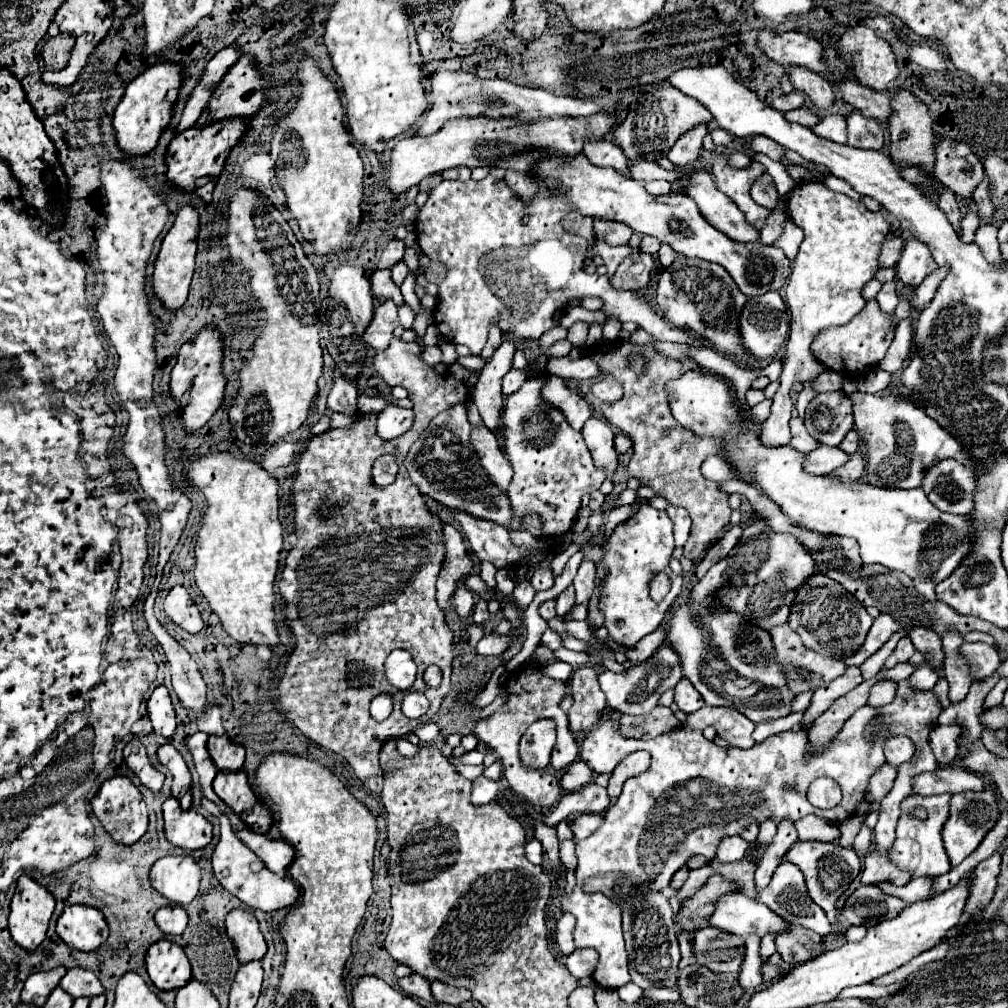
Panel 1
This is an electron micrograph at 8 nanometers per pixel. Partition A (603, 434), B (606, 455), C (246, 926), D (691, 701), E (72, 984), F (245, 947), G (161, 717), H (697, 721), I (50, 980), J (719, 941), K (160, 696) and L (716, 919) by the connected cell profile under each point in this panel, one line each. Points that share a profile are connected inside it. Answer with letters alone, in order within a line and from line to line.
A B
C F
D
E
G K
H
I
J
L

